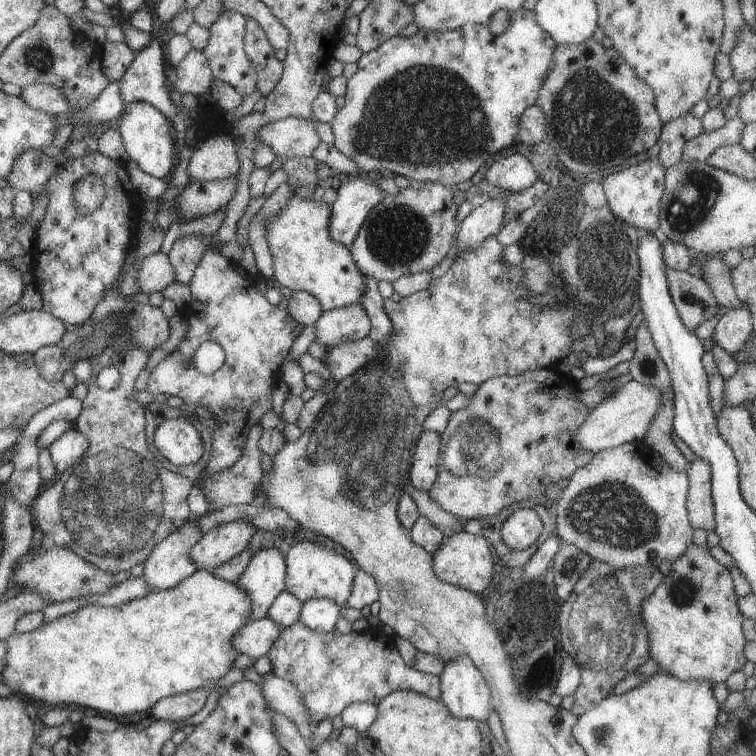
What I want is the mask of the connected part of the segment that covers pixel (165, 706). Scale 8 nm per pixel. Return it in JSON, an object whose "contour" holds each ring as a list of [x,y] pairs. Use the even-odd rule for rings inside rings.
{"contour":[[[200,688],[164,697],[152,708],[153,716],[158,720],[165,721],[187,719],[203,710],[210,694],[210,689]]]}

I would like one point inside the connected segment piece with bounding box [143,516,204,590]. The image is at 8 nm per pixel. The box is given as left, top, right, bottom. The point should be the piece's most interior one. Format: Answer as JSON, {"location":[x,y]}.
{"location":[170,563]}

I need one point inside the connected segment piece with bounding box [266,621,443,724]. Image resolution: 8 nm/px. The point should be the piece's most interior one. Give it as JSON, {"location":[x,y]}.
{"location":[332,670]}

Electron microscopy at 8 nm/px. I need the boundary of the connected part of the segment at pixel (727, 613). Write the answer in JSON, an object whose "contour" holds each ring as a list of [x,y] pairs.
{"contour":[[[692,543],[680,559],[674,560],[670,573],[664,576],[664,581],[655,592],[644,600],[643,621],[650,633],[652,660],[660,670],[680,680],[710,680],[715,686],[725,683],[730,674],[742,670],[748,661],[744,656],[746,634],[742,630],[742,614],[736,606],[730,572],[702,546]]]}

